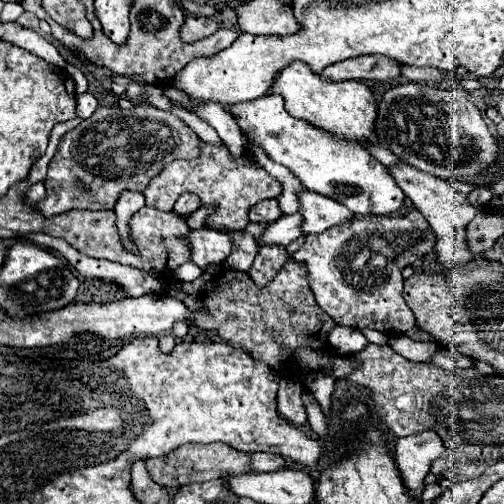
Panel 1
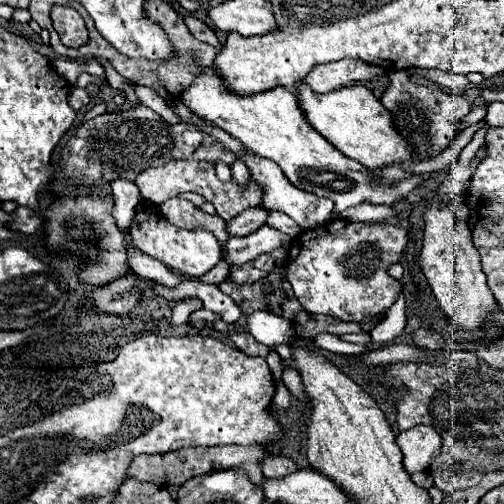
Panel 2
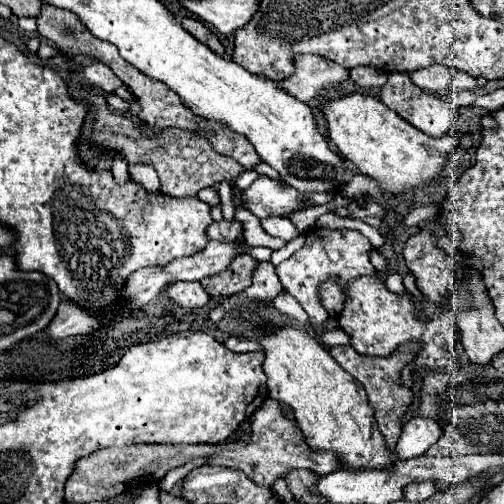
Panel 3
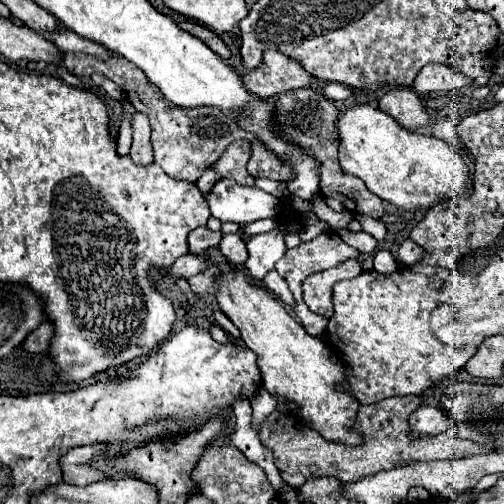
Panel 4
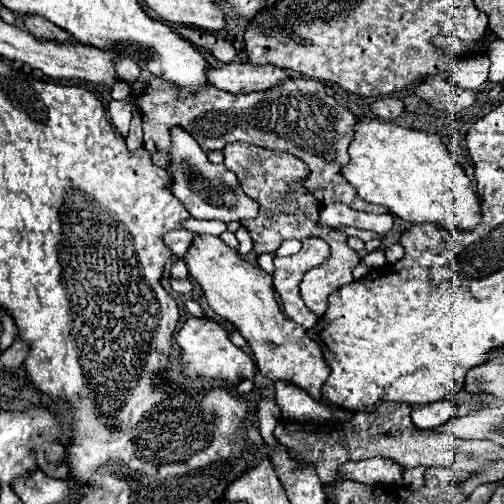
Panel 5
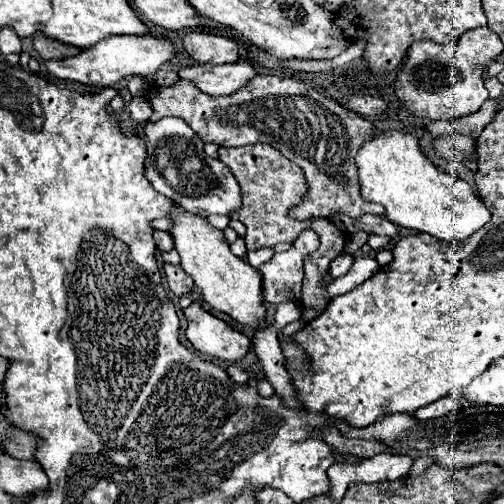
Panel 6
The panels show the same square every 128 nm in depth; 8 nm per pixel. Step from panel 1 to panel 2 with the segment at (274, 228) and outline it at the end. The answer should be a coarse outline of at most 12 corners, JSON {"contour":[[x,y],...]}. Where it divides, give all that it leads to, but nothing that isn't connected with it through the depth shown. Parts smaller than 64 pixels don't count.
{"contour":[[270,226],[222,246],[222,260],[240,266],[282,244],[290,236]]}

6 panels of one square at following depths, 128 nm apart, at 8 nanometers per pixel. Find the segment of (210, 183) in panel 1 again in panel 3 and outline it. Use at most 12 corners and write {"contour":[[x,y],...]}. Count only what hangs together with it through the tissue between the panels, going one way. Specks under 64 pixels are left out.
{"contour":[[130,164],[130,178],[150,192],[160,190],[150,164]]}

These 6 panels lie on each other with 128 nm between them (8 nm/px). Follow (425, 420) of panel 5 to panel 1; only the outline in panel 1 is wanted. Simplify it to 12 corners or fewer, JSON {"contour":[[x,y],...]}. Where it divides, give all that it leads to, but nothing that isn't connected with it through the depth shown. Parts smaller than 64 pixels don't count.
{"contour":[[436,432],[398,438],[394,460],[420,498],[424,476],[444,452]]}

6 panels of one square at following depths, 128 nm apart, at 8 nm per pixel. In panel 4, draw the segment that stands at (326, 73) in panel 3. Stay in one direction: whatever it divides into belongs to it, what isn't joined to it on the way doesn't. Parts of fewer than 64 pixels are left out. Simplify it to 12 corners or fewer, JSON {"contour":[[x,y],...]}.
{"contour":[[266,50],[240,74],[248,92],[266,98],[304,88],[312,78],[282,52]]}

